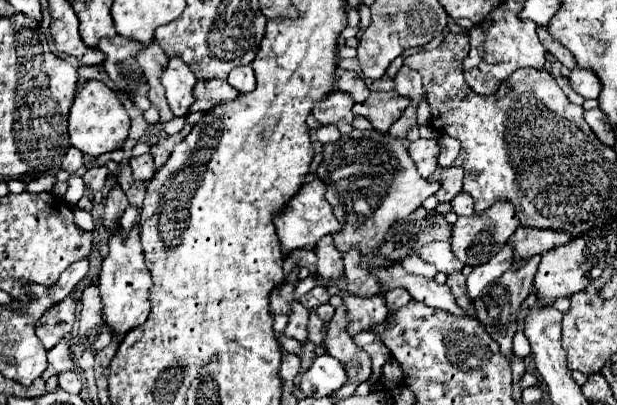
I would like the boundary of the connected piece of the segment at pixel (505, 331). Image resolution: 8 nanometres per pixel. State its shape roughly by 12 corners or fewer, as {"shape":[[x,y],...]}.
{"shape":[[540,257],[508,269],[474,301],[476,317],[510,361],[518,309]]}

